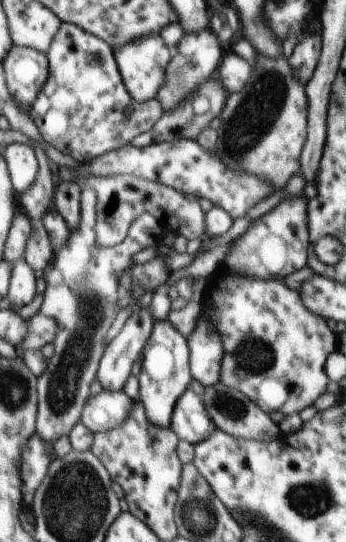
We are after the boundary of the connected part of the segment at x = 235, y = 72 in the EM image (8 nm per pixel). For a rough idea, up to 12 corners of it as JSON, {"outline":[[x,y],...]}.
{"outline":[[234,52],[215,74],[228,93],[248,84],[252,67]]}

